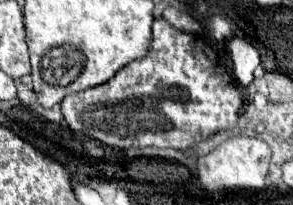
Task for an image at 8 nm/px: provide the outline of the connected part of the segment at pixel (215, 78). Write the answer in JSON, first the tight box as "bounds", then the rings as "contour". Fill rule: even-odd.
{"bounds":[60,18,242,156],"contour":[[[164,18],[154,20],[152,42],[144,58],[124,66],[108,82],[90,90],[68,94],[60,102],[62,116],[68,122],[70,130],[96,138],[106,146],[119,150],[155,147],[176,150],[182,154],[188,152],[194,156],[205,156],[213,147],[229,138],[226,131],[236,126],[242,104],[242,88],[234,84],[232,76],[220,64],[216,52],[202,40],[202,36],[182,32],[168,24]]]}

